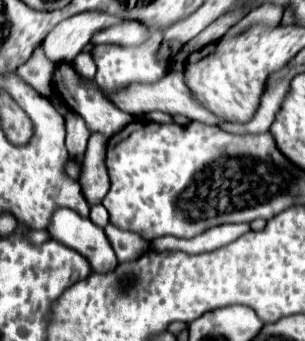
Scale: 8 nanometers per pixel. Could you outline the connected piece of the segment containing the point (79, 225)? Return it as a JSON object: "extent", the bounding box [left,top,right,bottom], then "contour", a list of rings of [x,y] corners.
{"extent":[48,209,118,273],"contour":[[[58,209],[48,227],[52,239],[60,239],[66,247],[80,251],[88,263],[92,263],[92,273],[112,271],[118,265],[118,259],[100,227],[90,219],[76,215],[72,209]]]}

